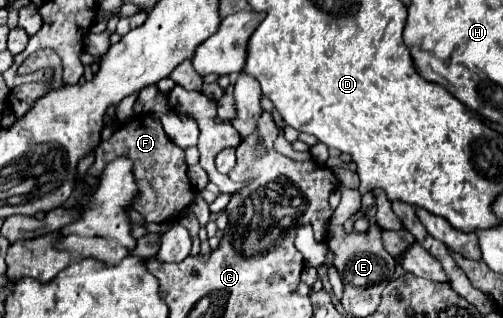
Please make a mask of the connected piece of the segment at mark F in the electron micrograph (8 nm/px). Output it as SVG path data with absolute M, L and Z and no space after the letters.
M134 116L120 130L112 134L110 140L102 142L96 150L96 160L88 168L90 176L100 176L108 162L116 160L116 156L128 156L134 162L134 180L138 186L138 194L132 202L134 210L138 210L146 222L166 222L178 218L178 214L192 200L192 184L186 174L184 152L178 152L178 146L170 142L160 122L148 116Z

